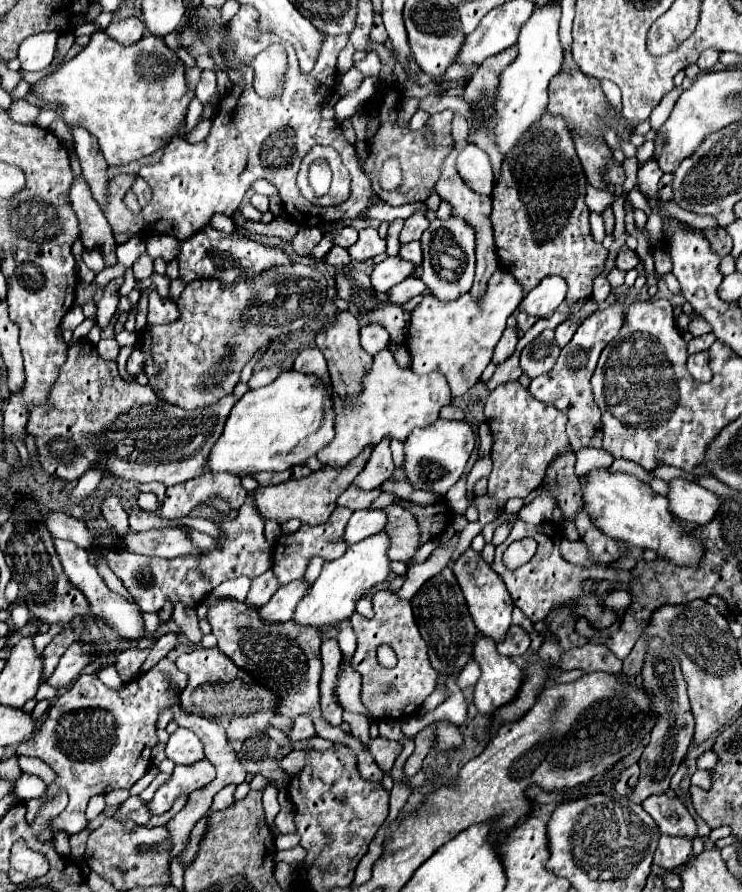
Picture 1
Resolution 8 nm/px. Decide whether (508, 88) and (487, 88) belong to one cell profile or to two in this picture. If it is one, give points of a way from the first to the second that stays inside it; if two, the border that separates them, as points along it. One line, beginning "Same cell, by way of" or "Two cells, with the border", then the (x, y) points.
Two cells, with the border (494, 128), (497, 124), (497, 120), (494, 118), (494, 102), (498, 95), (500, 76), (502, 70), (505, 70), (515, 61), (518, 50)

